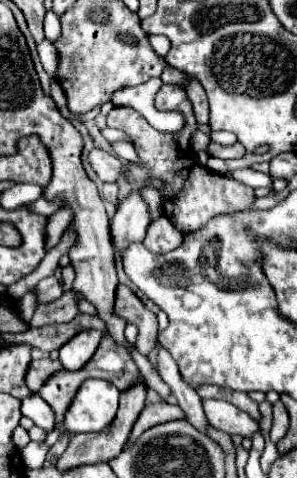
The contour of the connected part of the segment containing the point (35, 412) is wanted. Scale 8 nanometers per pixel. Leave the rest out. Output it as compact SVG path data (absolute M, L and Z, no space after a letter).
M31 395L31 397L23 399L21 401L21 413L27 415L37 427L41 427L45 431L53 431L57 425L53 409L39 395Z

